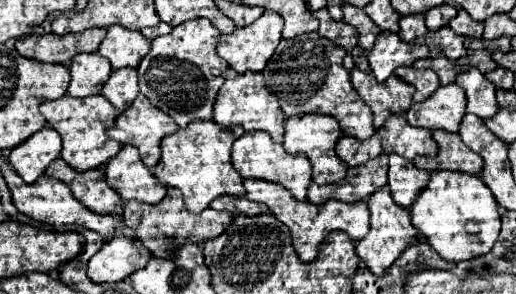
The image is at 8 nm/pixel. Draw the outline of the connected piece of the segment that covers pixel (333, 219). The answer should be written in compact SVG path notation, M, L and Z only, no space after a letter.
M245 179L243 181L247 199L251 201L261 201L273 211L273 215L289 227L291 237L293 237L293 247L301 261L311 261L317 257L317 247L319 241L327 237L329 231L341 229L345 231L353 241L359 241L361 237L367 235L369 231L369 209L365 201L357 201L357 205L345 205L341 201L325 201L325 205L313 205L311 201L297 201L283 185L277 185L273 181L257 181L257 179Z

